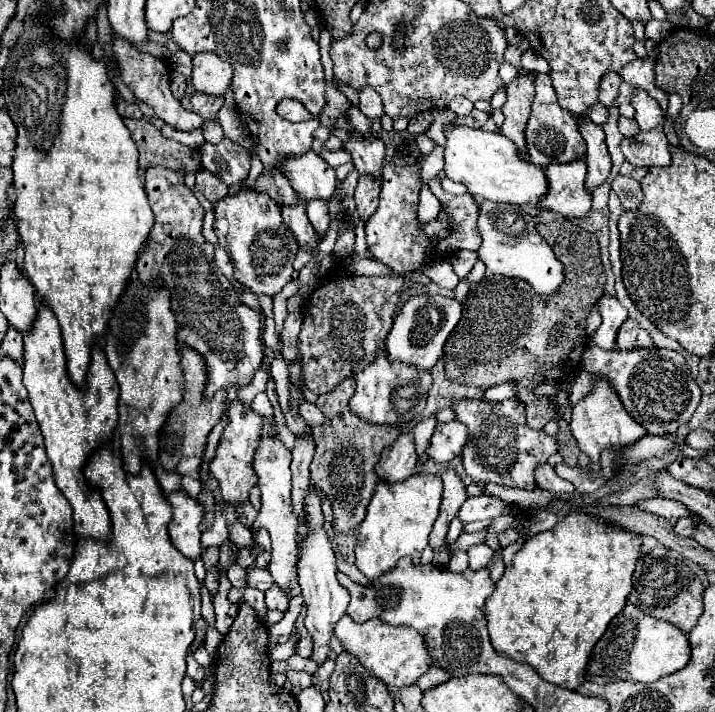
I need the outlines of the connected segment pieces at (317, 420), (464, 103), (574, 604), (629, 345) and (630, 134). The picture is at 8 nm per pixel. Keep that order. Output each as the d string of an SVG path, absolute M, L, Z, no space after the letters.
M301 404L301 414L303 414L305 422L309 422L311 426L321 426L323 422L327 422L325 414L317 406L313 406L313 404L309 404L309 406Z
M455 98L455 100L449 104L449 108L451 108L457 116L467 116L467 114L471 114L473 104L471 104L469 100L465 100L465 98Z
M573 512L565 518L561 518L557 522L557 526L553 530L547 530L547 532L541 532L537 536L531 536L523 548L515 554L513 562L509 566L505 566L505 574L501 576L501 580L497 582L495 586L495 592L493 596L487 600L487 606L485 606L485 614L487 614L487 630L489 630L489 636L491 636L491 644L495 646L495 650L515 662L523 662L523 664L529 664L533 666L539 676L543 676L547 682L551 684L559 684L559 686L567 686L567 688L579 688L587 676L587 666L589 666L589 658L591 658L591 652L597 644L597 640L603 636L603 632L607 630L609 622L623 610L625 606L625 600L627 600L627 594L631 592L633 584L631 584L631 574L635 570L635 562L637 558L641 556L641 550L639 550L639 538L627 530L611 530L607 528L607 524L603 522L595 522L591 520L589 516L585 516L583 512Z
M629 318L629 320L621 326L621 330L619 330L617 346L619 346L619 350L627 350L627 352L629 352L629 350L639 350L639 348L651 350L651 348L653 348L653 340L651 340L651 336L649 336L643 328L637 326L635 320Z
M619 118L619 132L625 136L625 138L635 138L639 134L639 126L635 120L631 118Z

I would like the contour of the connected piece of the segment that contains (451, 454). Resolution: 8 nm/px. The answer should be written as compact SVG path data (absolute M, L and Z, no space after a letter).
M453 420L447 424L439 424L431 436L431 446L427 454L435 462L449 462L463 452L467 442L469 442L469 430L463 422Z

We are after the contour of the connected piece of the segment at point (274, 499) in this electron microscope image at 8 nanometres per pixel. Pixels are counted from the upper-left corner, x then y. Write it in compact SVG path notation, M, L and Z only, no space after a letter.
M265 422L263 424L263 434L261 434L261 446L259 446L259 452L255 452L255 472L257 472L257 486L261 490L261 510L259 510L259 516L251 528L253 540L259 526L267 528L269 534L271 534L271 544L273 544L273 550L271 550L271 564L269 564L269 572L273 576L273 580L283 586L285 590L289 590L291 596L299 596L301 590L299 590L299 584L297 584L297 570L295 570L295 564L297 564L297 518L291 514L291 470L289 470L289 464L291 464L291 452L277 440L277 438L271 438L269 436L269 430L271 426Z

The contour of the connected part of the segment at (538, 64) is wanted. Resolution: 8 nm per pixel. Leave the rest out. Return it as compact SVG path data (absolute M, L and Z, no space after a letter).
M533 50L523 52L523 56L521 56L521 66L523 66L523 68L529 68L529 70L533 70L533 72L545 72L545 74L551 72L551 68L549 68L549 64L545 62L545 58L541 58L539 54L535 54Z

